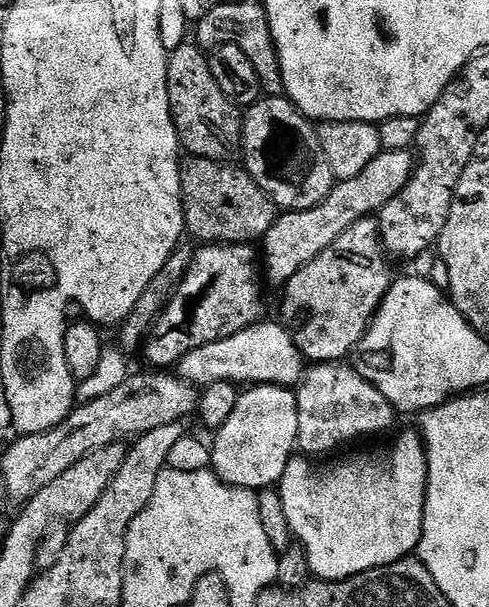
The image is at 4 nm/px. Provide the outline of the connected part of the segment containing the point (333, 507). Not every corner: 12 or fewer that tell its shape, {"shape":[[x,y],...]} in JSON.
{"shape":[[291,458],[276,484],[304,559],[351,579],[422,536],[426,461]]}

